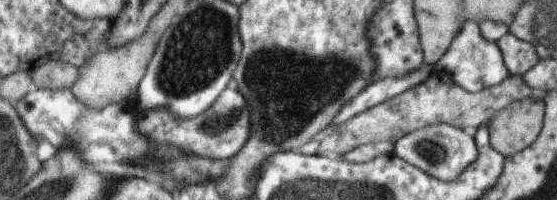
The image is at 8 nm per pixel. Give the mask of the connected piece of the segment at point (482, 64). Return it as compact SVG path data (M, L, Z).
M474 22L463 25L461 32L450 46L450 50L435 65L435 70L447 78L453 79L455 83L471 93L501 84L511 76L503 62L498 43L486 41L482 37L480 28Z

